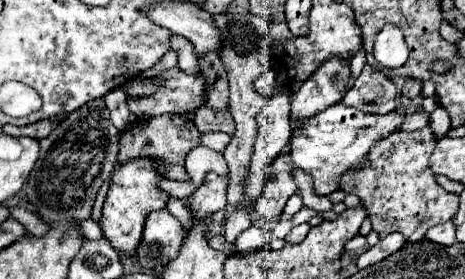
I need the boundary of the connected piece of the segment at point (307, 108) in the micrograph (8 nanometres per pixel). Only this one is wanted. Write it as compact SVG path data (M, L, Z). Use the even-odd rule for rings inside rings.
M339 58L327 60L313 76L305 80L297 94L291 94L291 126L327 110L341 102L345 82L349 78L349 64Z

